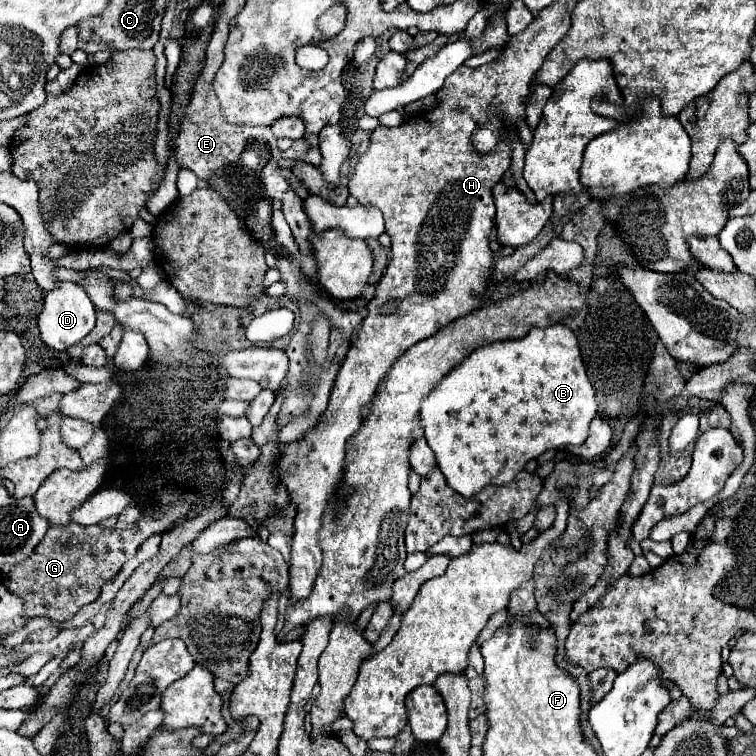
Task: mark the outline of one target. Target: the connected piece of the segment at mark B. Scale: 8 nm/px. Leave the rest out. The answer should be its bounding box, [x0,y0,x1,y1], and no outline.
[420,324,598,498]

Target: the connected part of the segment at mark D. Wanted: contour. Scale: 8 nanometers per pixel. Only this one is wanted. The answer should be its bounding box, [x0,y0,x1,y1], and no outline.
[38,282,96,350]

